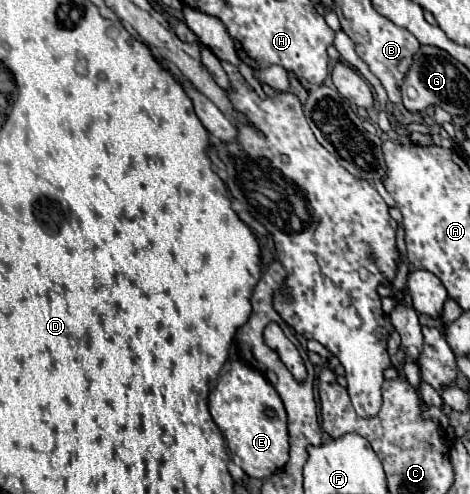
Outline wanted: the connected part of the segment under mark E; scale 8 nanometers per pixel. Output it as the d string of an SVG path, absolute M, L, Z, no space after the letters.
M233 362L231 370L219 376L217 386L209 394L209 412L213 416L213 422L223 432L231 458L237 466L243 468L243 472L251 478L269 478L273 472L281 470L289 460L289 440L287 440L287 414L283 408L283 402L277 394L277 390L253 368L243 366L241 362Z

